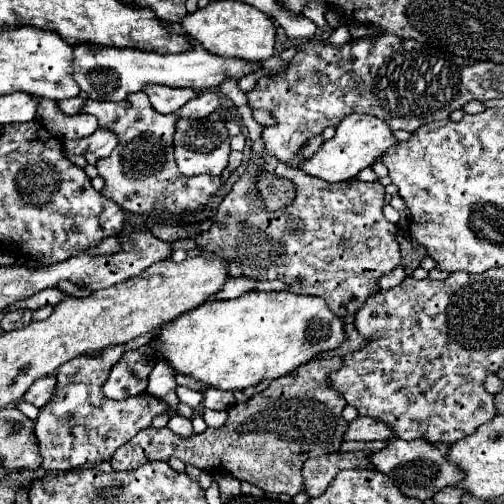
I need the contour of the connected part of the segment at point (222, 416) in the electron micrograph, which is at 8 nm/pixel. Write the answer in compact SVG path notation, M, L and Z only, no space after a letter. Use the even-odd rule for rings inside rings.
M205 410L203 420L209 428L219 428L227 420L227 412L215 412L215 410Z

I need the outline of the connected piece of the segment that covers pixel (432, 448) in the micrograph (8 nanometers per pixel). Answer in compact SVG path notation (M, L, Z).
M391 440L391 442L387 442L387 446L383 450L373 452L369 456L369 460L375 470L393 478L395 486L399 486L405 496L425 502L441 488L457 484L463 478L463 472L459 472L457 466L453 466L445 460L445 452L447 452L447 444L433 444L427 440L411 440L411 442Z

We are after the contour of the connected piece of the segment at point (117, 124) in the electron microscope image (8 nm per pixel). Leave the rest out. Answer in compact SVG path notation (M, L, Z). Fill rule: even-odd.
M135 92L129 94L123 102L87 100L87 106L83 110L87 114L95 114L99 126L115 132L119 138L115 152L97 162L99 176L105 180L105 186L101 190L105 198L111 198L135 216L169 212L175 218L197 218L217 196L221 182L215 182L213 176L201 174L185 178L183 174L179 174L173 156L173 134L177 116L155 112L155 108L151 108L147 100L147 94Z

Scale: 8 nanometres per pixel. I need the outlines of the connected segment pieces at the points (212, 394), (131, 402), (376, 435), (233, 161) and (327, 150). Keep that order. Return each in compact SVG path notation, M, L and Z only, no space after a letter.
M205 388L203 390L203 406L215 408L215 410L229 410L233 406L233 392L223 392L217 388Z
M111 346L95 356L79 356L57 368L55 392L39 410L39 418L35 422L43 470L67 472L95 460L109 460L119 446L129 442L143 428L149 428L151 420L165 412L165 406L147 392L119 402L103 396L101 384L121 356L123 346Z
M355 418L347 432L343 434L343 440L349 442L349 440L365 440L365 442L371 442L371 440L377 440L377 442L387 442L391 440L393 434L389 430L387 424L383 422L375 422L373 418Z
M232 150L231 158L229 158L229 166L227 166L227 168L225 168L221 174L221 180L223 184L225 184L231 173L235 172L235 170L241 166L241 160L243 160L243 152Z
M349 114L343 118L343 122L337 126L337 132L331 140L323 142L323 146L317 150L317 154L301 164L301 170L305 170L311 176L317 176L325 182L343 182L357 176L363 168L371 166L381 154L395 146L399 140L393 136L393 130L387 126L387 122L379 120L377 116L369 114Z

